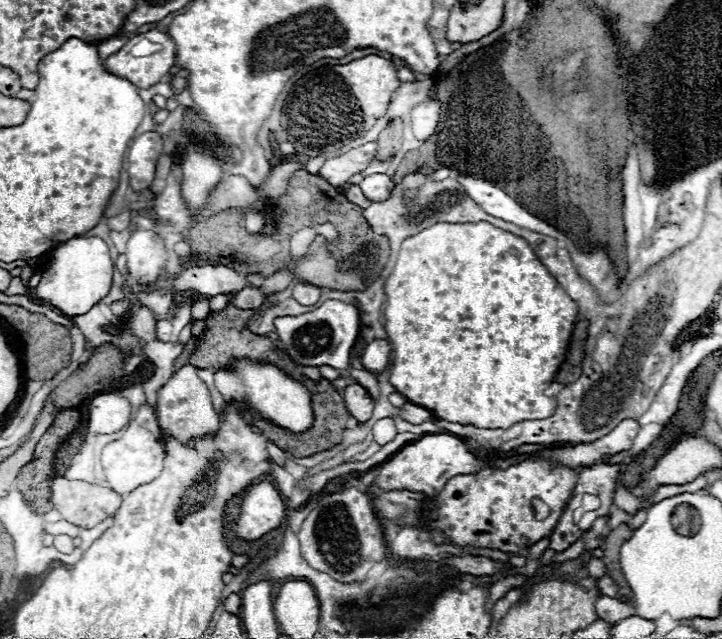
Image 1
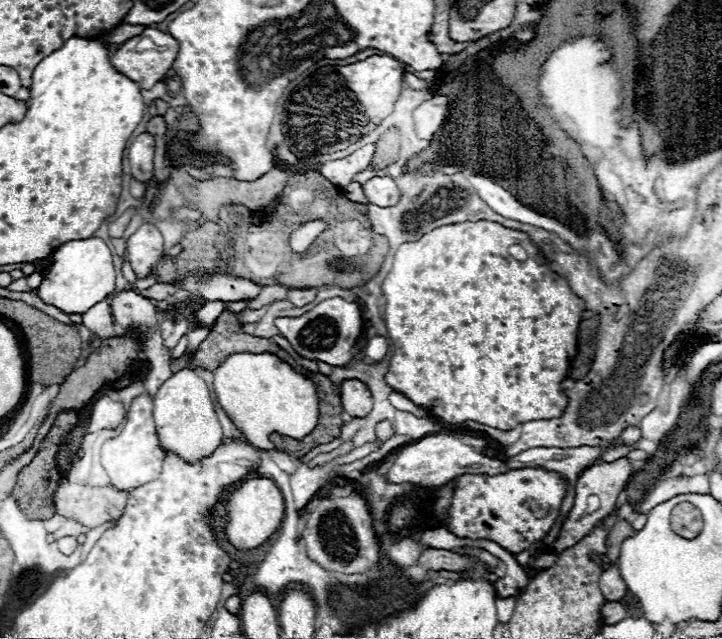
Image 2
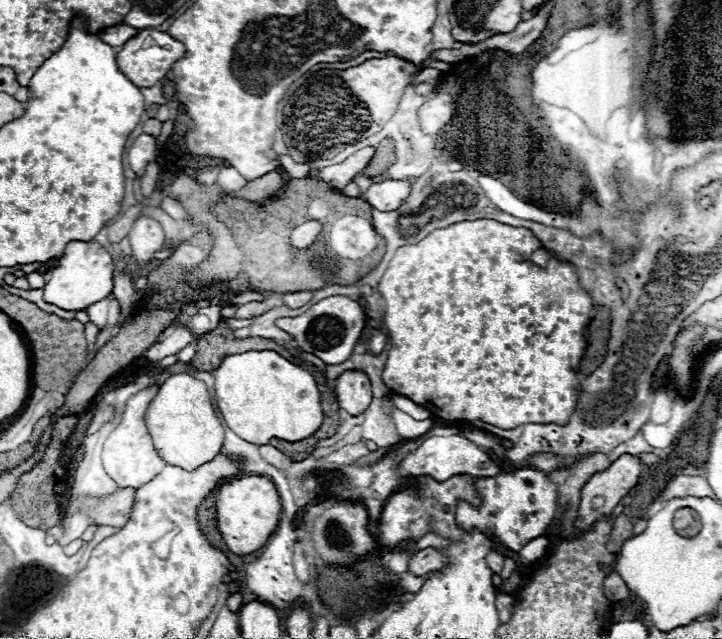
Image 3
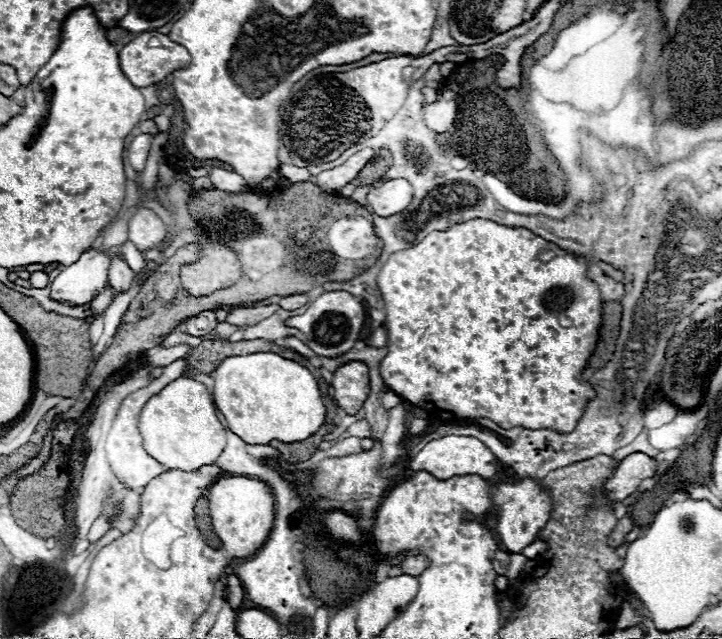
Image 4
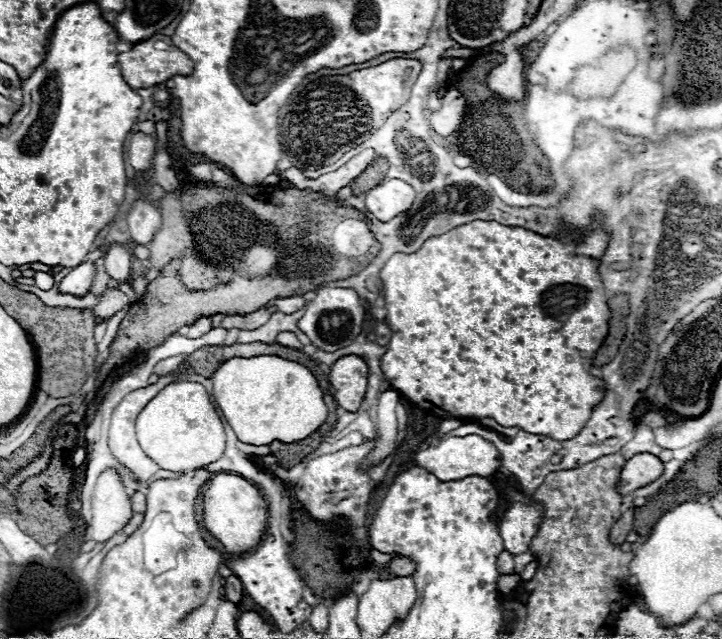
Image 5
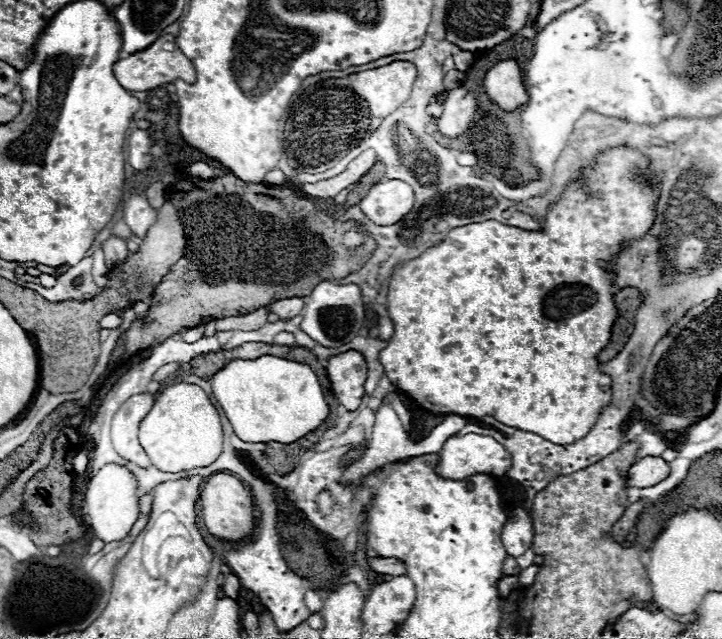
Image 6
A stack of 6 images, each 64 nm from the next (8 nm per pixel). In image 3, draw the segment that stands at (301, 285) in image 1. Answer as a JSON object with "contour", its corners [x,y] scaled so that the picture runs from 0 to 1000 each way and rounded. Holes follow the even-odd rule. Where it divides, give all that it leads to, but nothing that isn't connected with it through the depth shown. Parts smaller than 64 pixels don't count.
{"contour":[[[424,454],[424,457],[396,457],[393,460],[393,476],[399,476],[402,482],[416,482],[424,473],[429,473],[429,466],[432,466],[429,454]]]}

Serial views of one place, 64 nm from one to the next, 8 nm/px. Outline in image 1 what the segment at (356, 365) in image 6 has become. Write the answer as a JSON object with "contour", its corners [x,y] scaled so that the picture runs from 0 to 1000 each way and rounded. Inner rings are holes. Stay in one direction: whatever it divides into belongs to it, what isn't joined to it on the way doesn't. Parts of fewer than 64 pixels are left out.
{"contour":[[[485,601],[476,607],[476,629],[479,629],[482,645],[496,660],[507,660],[515,651],[518,629],[515,629],[512,617],[507,613],[507,607],[501,607],[499,601]]]}

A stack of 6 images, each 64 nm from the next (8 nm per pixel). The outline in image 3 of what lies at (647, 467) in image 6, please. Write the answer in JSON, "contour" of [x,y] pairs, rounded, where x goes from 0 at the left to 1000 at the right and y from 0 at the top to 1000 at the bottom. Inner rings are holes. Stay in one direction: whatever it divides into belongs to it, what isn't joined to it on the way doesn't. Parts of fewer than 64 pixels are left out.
{"contour":[[[864,710],[853,723],[845,726],[837,739],[825,739],[817,745],[817,751],[806,761],[803,770],[803,792],[801,808],[795,817],[795,836],[812,833],[828,811],[848,804],[848,798],[856,792],[859,779],[867,776],[881,757],[889,742],[892,729],[881,714]],[[831,776],[837,789],[828,798],[820,798],[820,779]]]}

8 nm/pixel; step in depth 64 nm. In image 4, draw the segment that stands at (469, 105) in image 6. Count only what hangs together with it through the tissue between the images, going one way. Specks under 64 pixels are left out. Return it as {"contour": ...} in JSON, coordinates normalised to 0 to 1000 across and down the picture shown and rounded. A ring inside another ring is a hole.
{"contour":[[[618,141],[612,147],[607,147],[607,156],[598,163],[587,166],[587,191],[598,207],[618,207],[623,203],[623,197],[629,194],[634,175],[634,160],[632,160],[632,147]]]}

